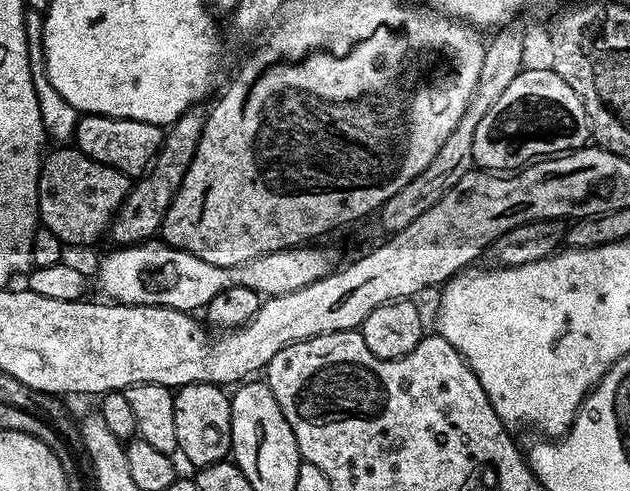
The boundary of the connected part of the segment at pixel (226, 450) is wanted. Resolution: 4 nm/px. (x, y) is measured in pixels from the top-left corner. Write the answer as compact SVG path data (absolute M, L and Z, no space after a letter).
M184 384L175 389L174 427L178 434L179 455L184 455L193 464L193 469L199 470L217 464L219 460L228 460L232 450L232 402L229 393L219 384Z

